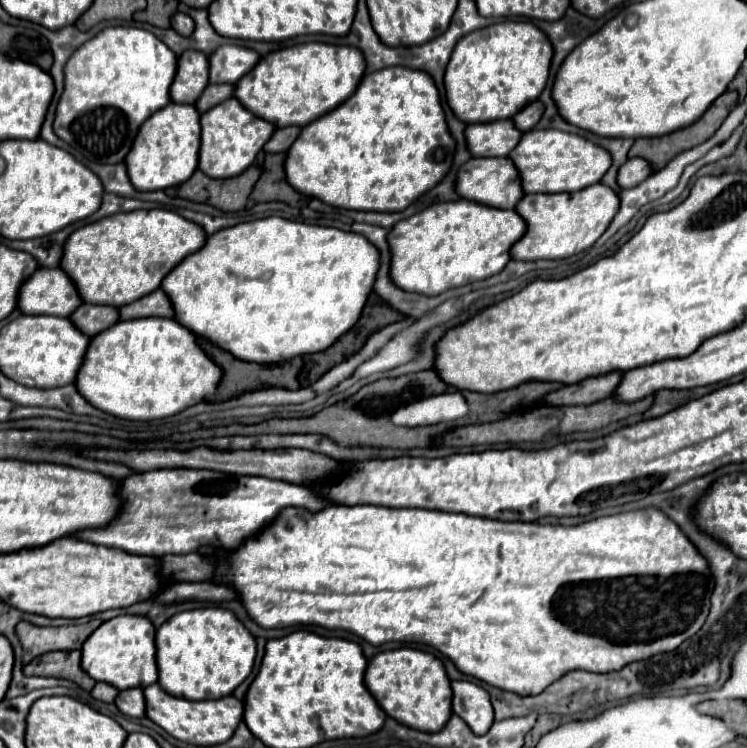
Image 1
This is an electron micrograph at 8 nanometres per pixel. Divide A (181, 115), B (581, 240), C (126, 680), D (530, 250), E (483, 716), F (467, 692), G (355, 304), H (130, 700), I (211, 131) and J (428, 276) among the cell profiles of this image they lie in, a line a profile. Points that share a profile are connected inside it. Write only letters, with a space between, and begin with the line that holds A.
A
B D
C
E F
G
H
I
J

